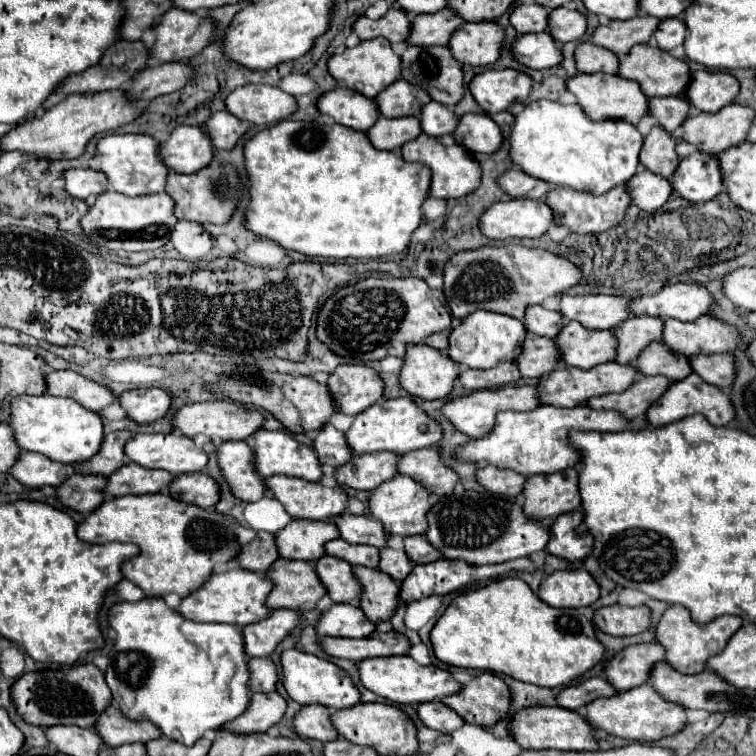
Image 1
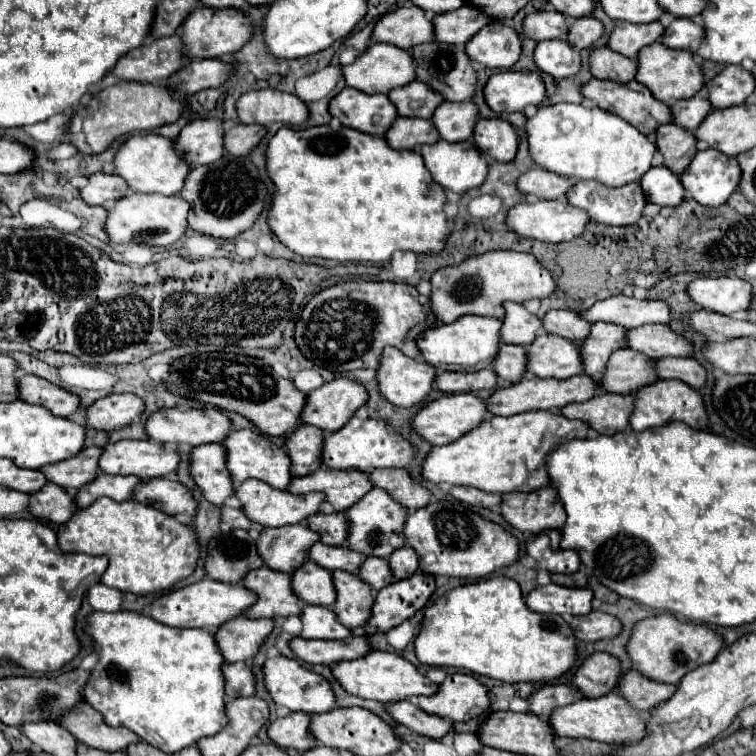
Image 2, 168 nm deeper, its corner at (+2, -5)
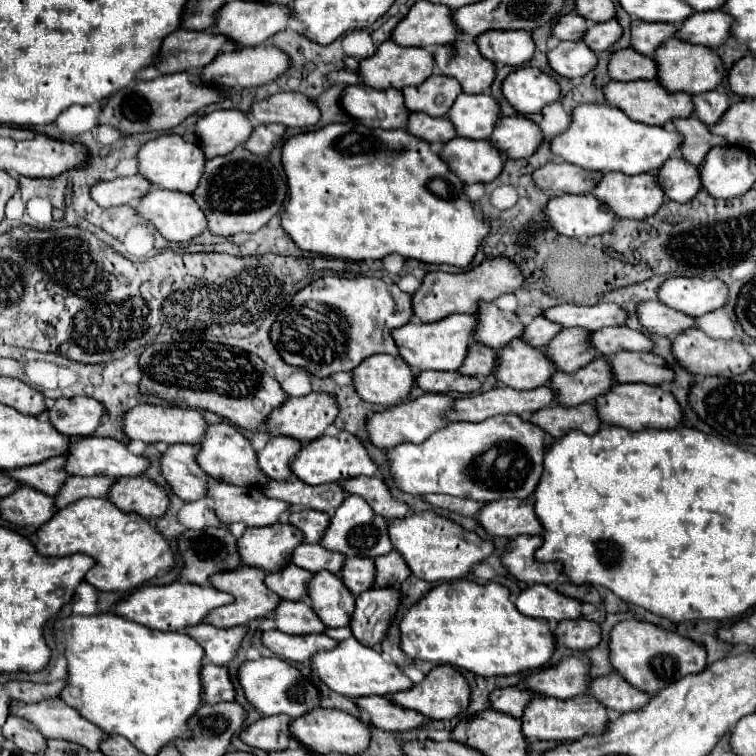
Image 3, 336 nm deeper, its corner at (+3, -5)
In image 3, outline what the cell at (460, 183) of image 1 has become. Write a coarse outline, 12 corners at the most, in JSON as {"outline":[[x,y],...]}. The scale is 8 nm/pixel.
{"outline":[[452,138],[440,158],[466,186],[504,166],[488,140]]}

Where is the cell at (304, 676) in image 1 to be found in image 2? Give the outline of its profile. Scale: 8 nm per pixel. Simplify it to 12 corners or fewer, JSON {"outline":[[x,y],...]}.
{"outline":[[295,658],[263,664],[275,706],[307,714],[335,706],[331,684]]}

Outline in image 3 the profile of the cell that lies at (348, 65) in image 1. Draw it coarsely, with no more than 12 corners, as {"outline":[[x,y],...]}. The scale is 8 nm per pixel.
{"outline":[[392,40],[360,60],[374,90],[422,84],[434,72],[424,48]]}

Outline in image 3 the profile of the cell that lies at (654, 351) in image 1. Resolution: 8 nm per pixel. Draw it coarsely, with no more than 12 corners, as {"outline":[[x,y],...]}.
{"outline":[[596,356],[578,372],[556,372],[552,390],[564,406],[594,402],[614,384]]}

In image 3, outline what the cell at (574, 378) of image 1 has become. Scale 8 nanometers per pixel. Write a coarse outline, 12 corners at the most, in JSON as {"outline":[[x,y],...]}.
{"outline":[[550,386],[458,398],[450,422],[542,410],[556,402]]}

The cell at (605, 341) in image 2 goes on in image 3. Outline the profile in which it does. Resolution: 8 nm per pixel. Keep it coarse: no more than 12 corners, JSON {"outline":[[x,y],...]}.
{"outline":[[566,328],[546,356],[562,372],[576,372],[598,356],[590,330]]}

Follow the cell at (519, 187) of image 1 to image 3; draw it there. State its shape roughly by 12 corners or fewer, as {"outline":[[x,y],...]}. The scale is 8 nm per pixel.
{"outline":[[548,162],[532,174],[550,194],[588,194],[600,180],[568,162]]}

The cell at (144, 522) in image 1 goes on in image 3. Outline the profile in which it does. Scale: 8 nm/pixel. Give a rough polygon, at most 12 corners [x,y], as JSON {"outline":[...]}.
{"outline":[[108,498],[38,528],[44,556],[84,552],[86,582],[130,592],[174,568],[168,540]]}

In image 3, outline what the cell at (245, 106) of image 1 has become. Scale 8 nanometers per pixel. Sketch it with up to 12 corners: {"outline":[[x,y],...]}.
{"outline":[[272,94],[252,104],[260,124],[314,126],[320,110],[304,94]]}

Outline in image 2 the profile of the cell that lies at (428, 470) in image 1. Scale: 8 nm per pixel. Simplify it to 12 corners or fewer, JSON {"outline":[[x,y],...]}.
{"outline":[[373,470],[369,480],[409,512],[427,506],[431,492],[407,470]]}

